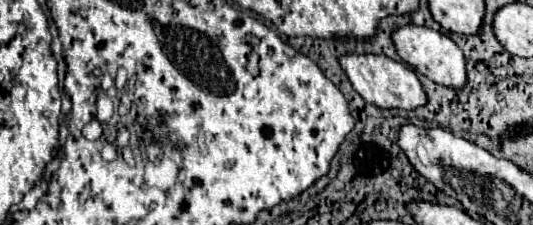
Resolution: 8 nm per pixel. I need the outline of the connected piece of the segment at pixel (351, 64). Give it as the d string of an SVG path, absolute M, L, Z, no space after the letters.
M347 54L341 58L341 66L353 84L353 88L361 94L361 98L377 108L401 108L401 110L417 110L427 104L427 94L413 70L409 70L405 64L399 64L387 56L357 56Z

